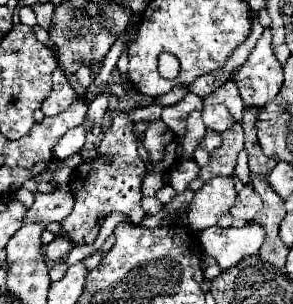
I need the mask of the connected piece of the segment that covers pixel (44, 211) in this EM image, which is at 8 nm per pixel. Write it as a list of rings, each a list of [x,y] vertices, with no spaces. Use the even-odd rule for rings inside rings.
[[[34,178],[26,181],[23,187],[33,192],[35,196],[33,206],[25,214],[25,222],[33,222],[35,218],[39,218],[39,222],[61,222],[63,218],[67,218],[71,214],[75,200],[73,200],[71,188],[67,184],[59,186],[51,194],[41,194]]]

